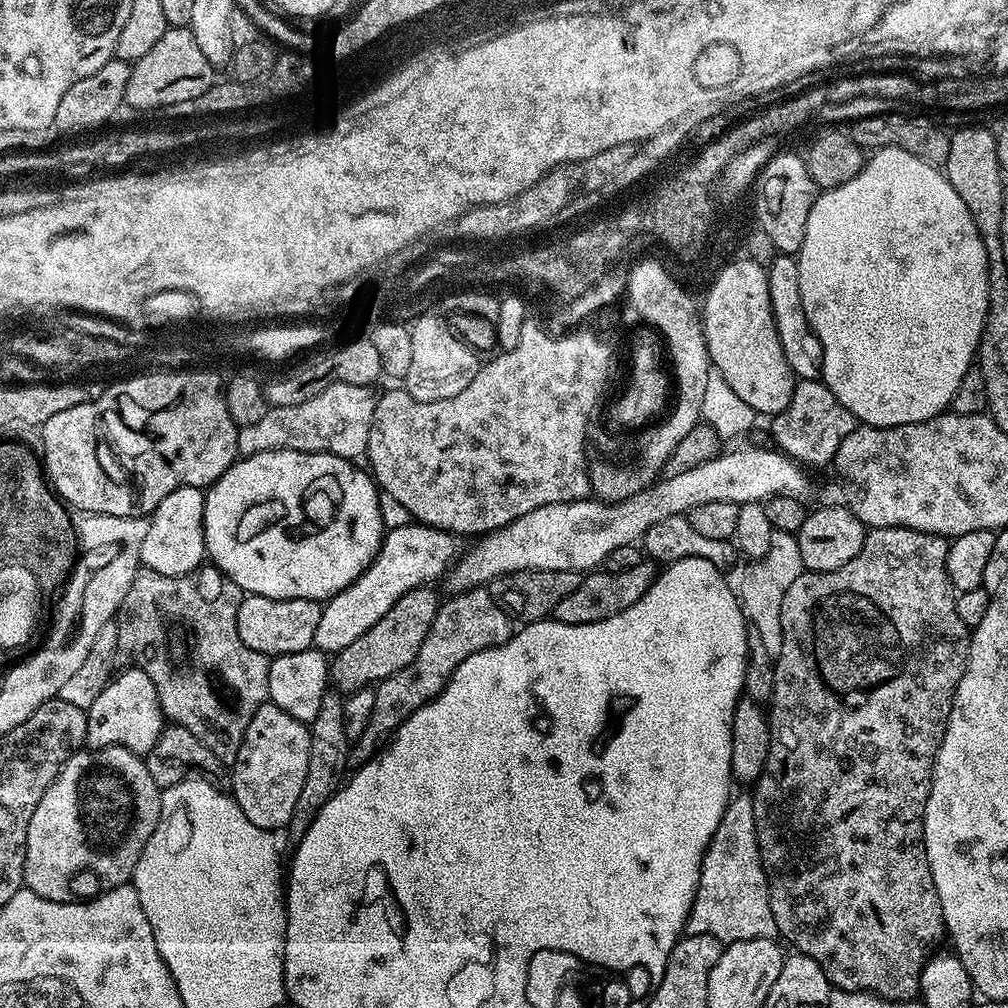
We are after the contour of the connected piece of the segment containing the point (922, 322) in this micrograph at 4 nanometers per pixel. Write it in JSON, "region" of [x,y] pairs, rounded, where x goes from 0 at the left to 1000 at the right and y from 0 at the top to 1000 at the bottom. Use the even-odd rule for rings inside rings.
{"region":[[[875,146],[868,148],[858,158],[853,171],[830,187],[814,189],[804,208],[804,216],[800,216],[798,239],[790,254],[792,260],[792,284],[796,288],[796,308],[800,312],[800,319],[808,327],[812,339],[815,343],[815,376],[817,382],[847,411],[854,422],[863,425],[882,425],[895,423],[903,419],[919,419],[932,413],[943,402],[946,387],[950,387],[950,379],[954,379],[954,371],[965,364],[972,344],[972,332],[976,330],[976,320],[980,311],[980,257],[974,236],[970,232],[970,224],[966,224],[966,216],[962,216],[962,208],[958,208],[958,200],[950,196],[946,185],[937,175],[936,170],[915,157],[908,156],[897,148]]]}

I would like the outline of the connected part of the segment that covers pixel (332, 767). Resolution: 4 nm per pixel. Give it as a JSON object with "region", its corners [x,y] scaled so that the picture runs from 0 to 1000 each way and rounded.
{"region":[[[326,685],[321,688],[319,700],[315,700],[315,708],[308,715],[308,760],[304,760],[304,776],[296,784],[296,796],[292,796],[292,808],[284,819],[284,826],[290,835],[297,835],[304,823],[308,823],[308,815],[323,800],[323,796],[337,782],[343,767],[346,765],[345,744],[347,735],[343,728],[341,715],[341,690],[336,686]]]}

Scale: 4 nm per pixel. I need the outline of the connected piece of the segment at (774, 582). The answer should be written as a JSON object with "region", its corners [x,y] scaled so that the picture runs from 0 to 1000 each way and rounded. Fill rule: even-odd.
{"region":[[[768,526],[765,530],[764,545],[754,556],[747,557],[732,579],[732,593],[744,621],[752,626],[752,631],[759,642],[761,651],[769,655],[776,645],[775,601],[779,587],[784,578],[795,571],[798,559],[795,554],[795,544],[789,531],[780,527]]]}

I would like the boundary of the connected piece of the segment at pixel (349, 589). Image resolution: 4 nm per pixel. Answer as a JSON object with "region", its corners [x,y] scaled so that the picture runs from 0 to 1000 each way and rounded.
{"region":[[[406,518],[403,522],[386,524],[381,529],[375,550],[369,555],[367,563],[360,567],[351,578],[343,581],[319,602],[319,613],[315,617],[315,625],[312,628],[312,640],[322,649],[332,649],[343,645],[347,637],[351,637],[371,617],[376,617],[387,606],[387,601],[399,593],[407,585],[428,580],[441,570],[457,551],[457,533],[428,524],[416,518]]]}

